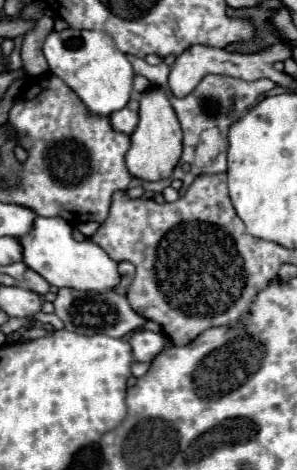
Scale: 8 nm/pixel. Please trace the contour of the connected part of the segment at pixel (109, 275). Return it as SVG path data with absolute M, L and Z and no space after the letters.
M35 217L33 229L19 237L19 245L23 251L23 263L39 273L49 285L55 287L71 287L79 291L107 291L119 285L119 273L117 263L107 257L99 245L85 241L75 241L71 235L71 225L61 217Z

